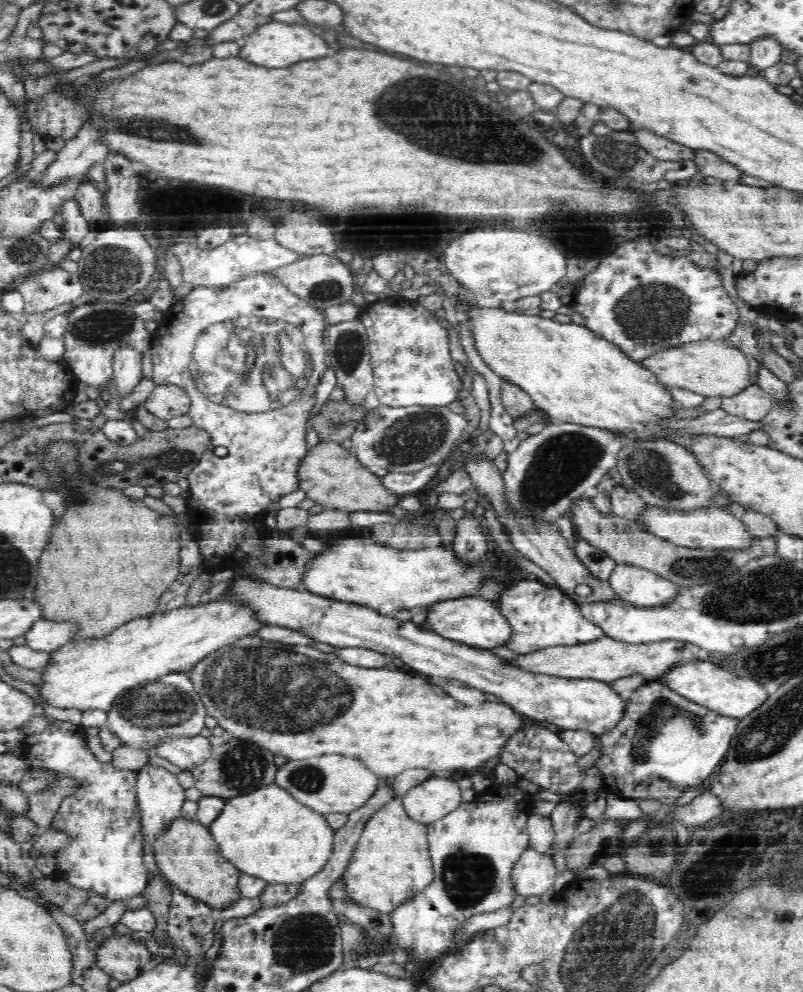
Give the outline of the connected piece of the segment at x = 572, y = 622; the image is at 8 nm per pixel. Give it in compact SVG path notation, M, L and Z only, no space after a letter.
M533 577L507 586L497 601L497 607L511 626L509 637L503 645L517 654L560 645L596 643L605 636L603 630L582 616L578 603L570 600L565 592Z

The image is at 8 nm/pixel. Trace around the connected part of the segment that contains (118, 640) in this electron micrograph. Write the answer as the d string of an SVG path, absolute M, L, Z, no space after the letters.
M229 591L212 600L206 597L196 604L185 603L168 610L158 608L149 615L126 621L103 637L78 638L60 650L54 650L54 664L44 671L47 684L43 684L40 694L44 701L59 708L76 708L79 711L100 708L108 712L114 700L124 691L143 685L158 676L172 672L187 673L199 660L217 648L248 635L258 635L266 625L266 621L258 615L258 609L252 607L246 599L242 599L242 596L236 596Z

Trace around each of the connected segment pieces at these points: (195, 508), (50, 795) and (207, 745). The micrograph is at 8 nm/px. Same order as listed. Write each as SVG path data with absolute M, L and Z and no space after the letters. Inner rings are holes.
M257 273L240 280L226 288L194 287L192 291L177 301L164 312L162 321L158 328L152 333L150 348L146 349L148 360L152 362L153 378L156 385L177 384L185 388L192 401L191 407L187 414L190 415L193 425L201 428L210 435L211 441L209 447L202 453L200 460L196 463L194 469L187 474L190 489L187 491L190 496L187 498L186 514L191 520L193 526L193 539L198 547L201 564L203 568L212 570L212 573L220 570L230 570L238 574L238 578L246 578L246 574L252 574L257 571L258 567L266 565L266 554L269 552L269 543L272 538L248 538L248 532L216 532L206 528L206 532L196 532L198 523L206 522L224 522L224 520L252 520L254 516L262 514L270 504L280 502L284 496L299 489L301 484L301 466L305 462L306 456L309 455L308 449L308 420L314 412L316 406L316 396L318 384L324 372L328 367L327 364L327 347L324 344L324 330L327 329L325 315L318 309L310 306L301 296L294 294L290 288L276 275L272 273ZM224 446L226 454L218 456L214 448Z
M65 776L54 790L48 790L41 795L28 795L30 810L26 817L34 820L44 830L48 830L59 814L62 801L72 796L80 787L79 780Z
M198 734L197 736L168 740L156 750L155 754L168 759L180 768L193 768L208 760L212 756L212 752L210 738Z

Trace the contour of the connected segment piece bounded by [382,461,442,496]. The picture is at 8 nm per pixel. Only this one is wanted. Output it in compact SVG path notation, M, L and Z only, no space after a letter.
M438 461L437 463L429 464L428 466L414 472L388 473L384 478L382 478L382 481L384 481L384 484L389 490L402 496L406 493L417 493L430 484L430 480L440 472L441 466L442 461Z

